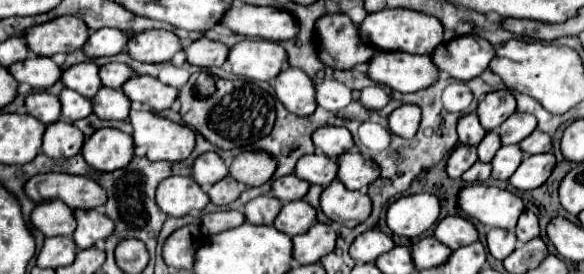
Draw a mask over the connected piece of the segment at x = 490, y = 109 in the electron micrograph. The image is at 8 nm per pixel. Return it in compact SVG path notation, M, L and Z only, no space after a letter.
M498 89L488 93L478 103L478 117L486 131L498 129L516 111L516 99L508 89Z

